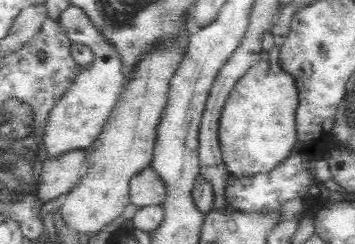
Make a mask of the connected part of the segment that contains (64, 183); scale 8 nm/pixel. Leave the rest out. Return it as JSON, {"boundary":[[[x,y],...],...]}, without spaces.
{"boundary":[[[87,150],[68,151],[57,159],[48,157],[43,161],[34,195],[41,205],[54,200],[62,194],[68,194],[81,180],[84,171]]]}

